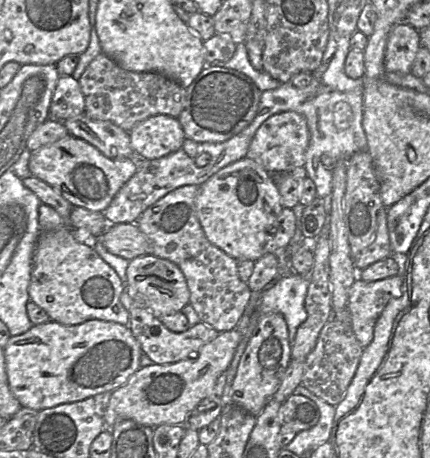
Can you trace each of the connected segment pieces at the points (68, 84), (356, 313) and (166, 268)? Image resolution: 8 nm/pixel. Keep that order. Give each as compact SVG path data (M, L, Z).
M72 75L59 77L50 104L50 118L65 121L85 112L85 100L79 81Z
M400 274L376 281L357 278L348 301L349 322L360 345L365 348L374 338L374 327L386 305L403 293Z
M144 255L129 261L126 286L142 295L146 300L146 309L158 318L181 312L190 304L190 291L181 269L175 263L154 255Z

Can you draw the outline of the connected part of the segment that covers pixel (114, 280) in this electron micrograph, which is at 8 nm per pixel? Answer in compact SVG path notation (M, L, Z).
M39 205L38 221L41 235L33 256L30 301L63 325L78 325L97 319L129 326L129 313L121 302L125 284L115 270L92 248L92 242L79 243L58 212L51 206Z

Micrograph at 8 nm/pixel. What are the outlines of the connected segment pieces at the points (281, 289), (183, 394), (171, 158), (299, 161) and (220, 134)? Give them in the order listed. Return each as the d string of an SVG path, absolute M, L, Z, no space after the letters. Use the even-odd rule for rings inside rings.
M292 273L278 277L272 287L261 292L256 312L261 315L281 313L288 325L290 344L308 316L305 309L308 286L309 276Z
M236 329L222 332L202 346L197 358L140 367L124 385L111 392L104 416L107 429L122 420L133 420L152 428L161 424L186 426L187 419L201 400L217 396L217 380L229 367L242 339L243 334Z
M183 149L170 153L158 159L132 159L136 165L134 175L120 188L110 205L104 210L104 216L113 224L135 223L140 215L160 198L171 191L187 185L200 186L218 169L211 169L215 163L210 161L204 167L198 167L194 159L189 157Z
M285 111L264 121L256 131L246 157L262 165L269 173L289 173L304 167L305 153L310 141L310 132L304 116L297 112Z
M205 65L186 88L184 107L177 119L187 139L197 143L224 142L253 121L260 97L261 91L247 75L234 69Z

